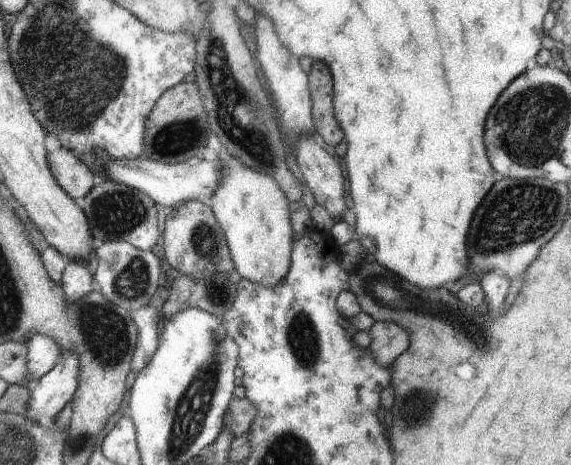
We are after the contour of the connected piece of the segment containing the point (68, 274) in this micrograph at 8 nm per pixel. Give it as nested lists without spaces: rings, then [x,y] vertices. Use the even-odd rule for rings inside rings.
[[[69,260],[62,274],[63,292],[67,302],[77,302],[79,298],[83,299],[85,294],[92,291],[91,280],[94,277],[87,262],[77,262]]]

